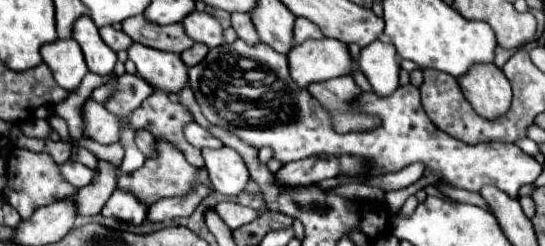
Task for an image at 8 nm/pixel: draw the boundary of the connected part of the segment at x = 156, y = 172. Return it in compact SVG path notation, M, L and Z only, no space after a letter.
M157 139L155 141L155 153L157 153L157 157L145 159L143 167L137 169L135 173L123 173L119 177L117 187L133 193L143 205L153 205L155 201L165 199L165 197L183 197L189 191L193 191L193 187L197 185L199 169L195 169L191 163L187 163L183 153L179 153L179 149L175 149L175 145L171 145L169 141Z

